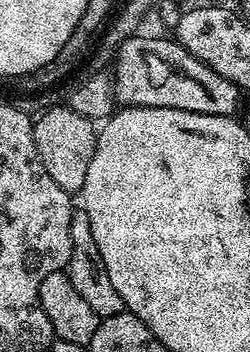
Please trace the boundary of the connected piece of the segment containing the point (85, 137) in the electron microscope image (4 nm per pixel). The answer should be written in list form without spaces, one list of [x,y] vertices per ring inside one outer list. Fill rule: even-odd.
[[[67,103],[45,110],[33,121],[33,143],[37,147],[37,155],[41,155],[41,163],[45,163],[45,171],[49,171],[57,187],[72,195],[83,192],[85,175],[89,172],[89,159],[93,159],[96,136],[96,122],[73,111]]]

